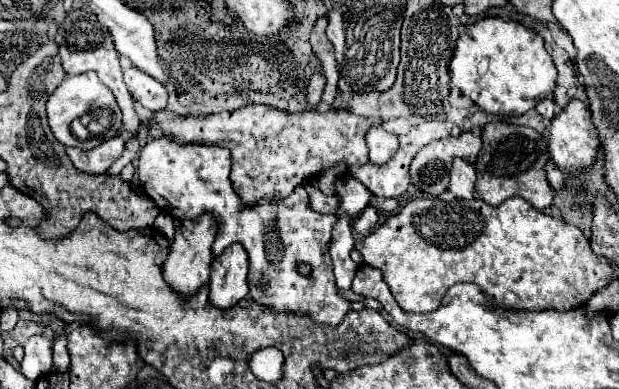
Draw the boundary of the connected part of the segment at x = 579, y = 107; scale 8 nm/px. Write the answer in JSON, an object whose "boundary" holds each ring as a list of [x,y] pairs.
{"boundary":[[[571,99],[569,105],[563,107],[563,111],[555,115],[555,119],[551,121],[547,129],[547,143],[549,143],[549,153],[551,153],[553,163],[561,169],[575,171],[575,169],[589,167],[595,161],[599,153],[599,139],[591,123],[591,113],[583,101]]]}

